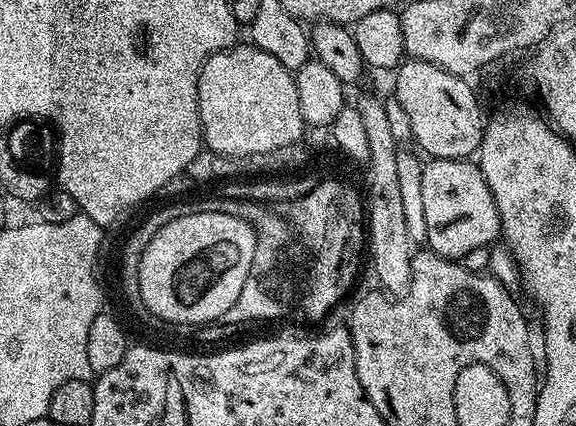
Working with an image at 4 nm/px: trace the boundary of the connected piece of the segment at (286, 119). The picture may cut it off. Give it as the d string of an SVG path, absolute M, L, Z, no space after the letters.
M241 46L217 51L201 67L197 104L204 146L224 155L254 155L302 142L307 125L299 111L294 72L279 65L263 49Z

